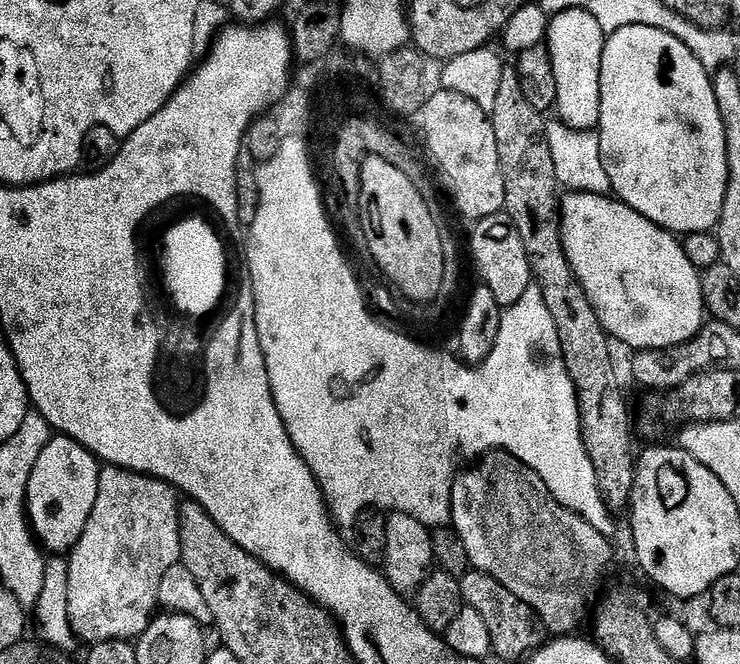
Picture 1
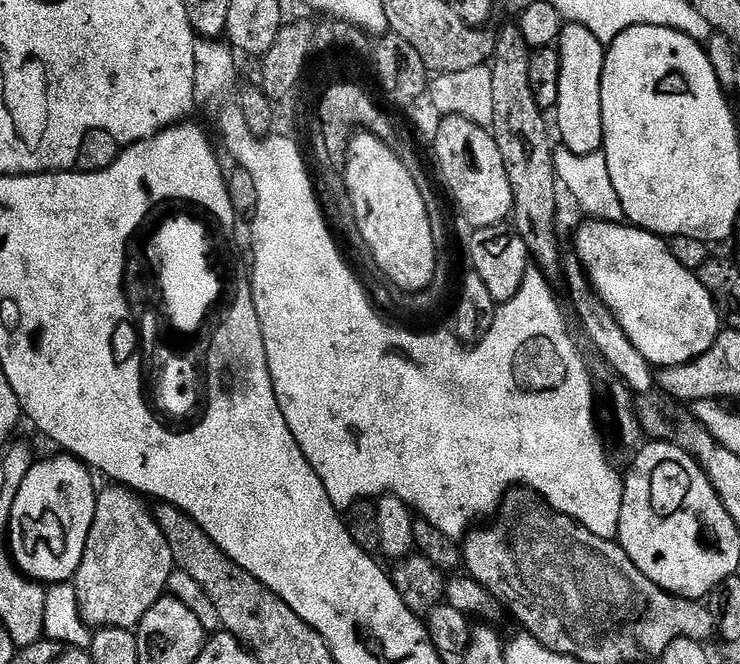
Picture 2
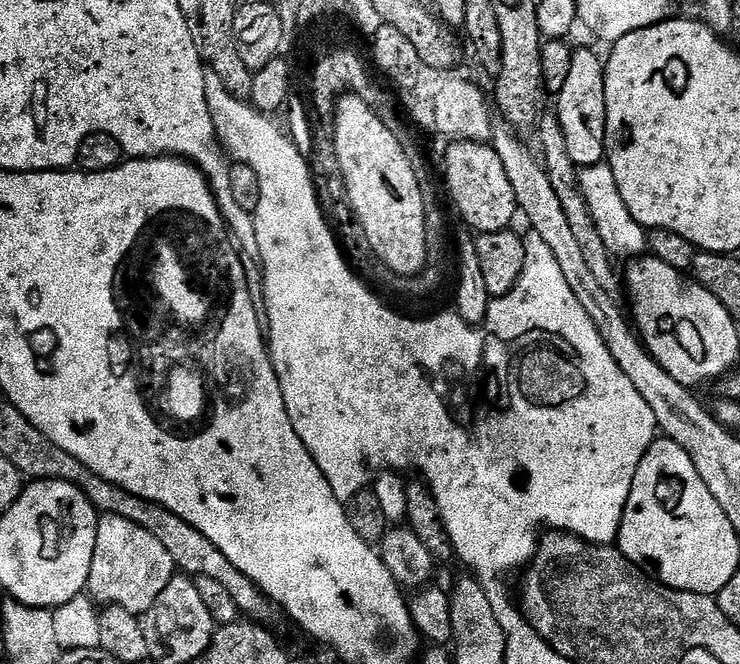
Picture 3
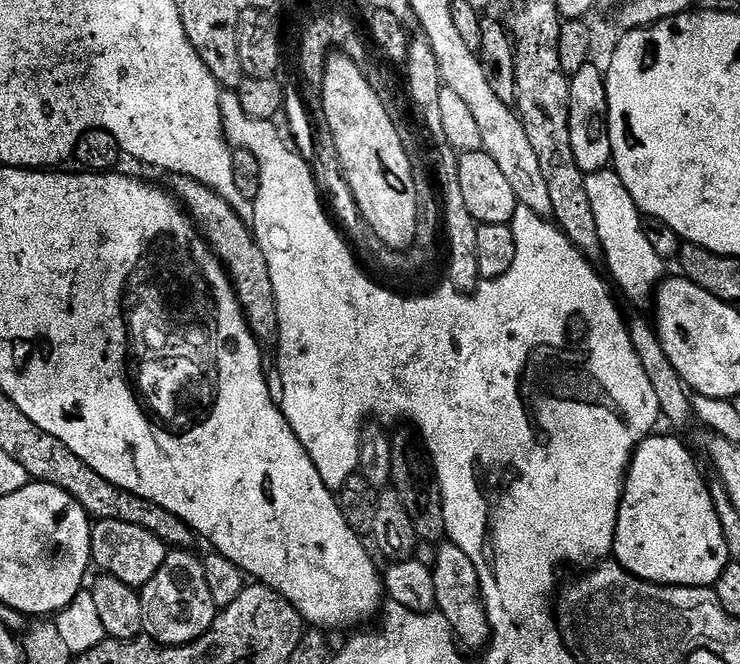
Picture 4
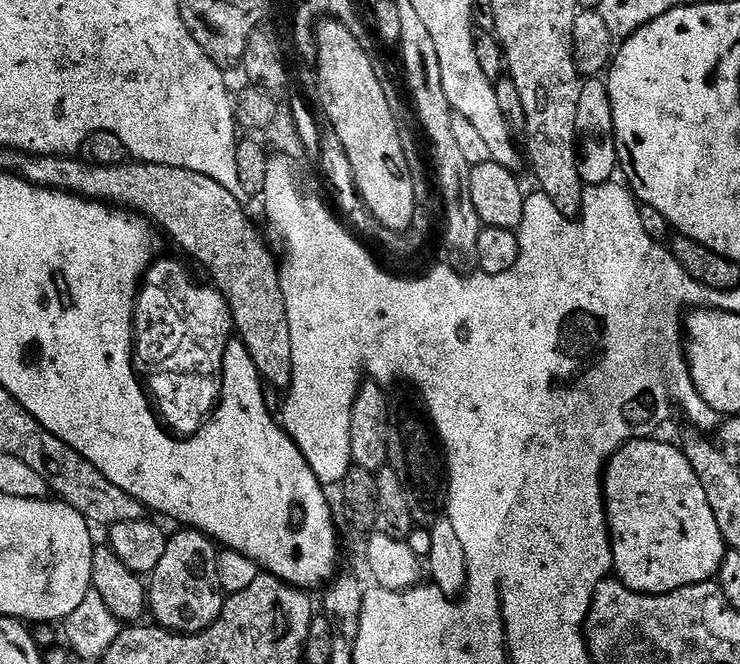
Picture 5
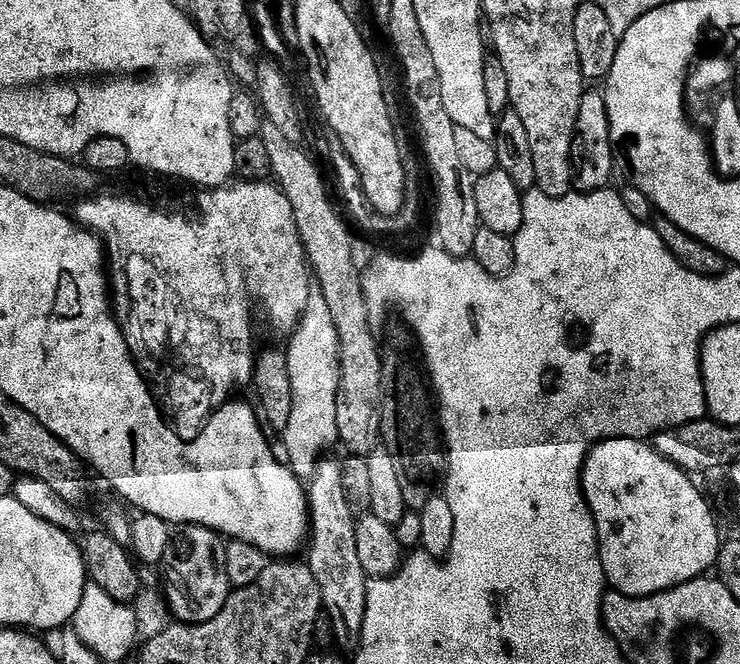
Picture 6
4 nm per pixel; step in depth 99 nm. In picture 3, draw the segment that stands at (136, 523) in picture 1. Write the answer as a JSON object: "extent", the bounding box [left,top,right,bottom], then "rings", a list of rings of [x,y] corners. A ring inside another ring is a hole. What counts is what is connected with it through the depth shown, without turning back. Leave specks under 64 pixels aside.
{"extent":[86,514,166,605],"rings":[[[115,514],[101,515],[94,525],[90,555],[86,560],[86,572],[88,568],[87,595],[96,602],[131,605],[134,594],[142,591],[151,582],[152,575],[159,570],[160,563],[165,563],[165,560],[166,553],[162,542],[158,542],[158,538],[154,538],[154,534],[150,530],[146,530],[122,516]]]}

